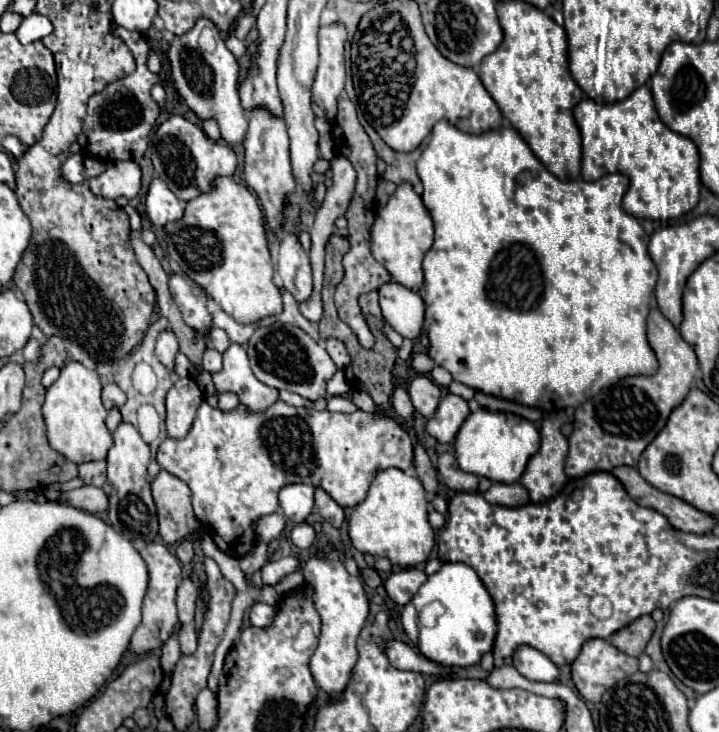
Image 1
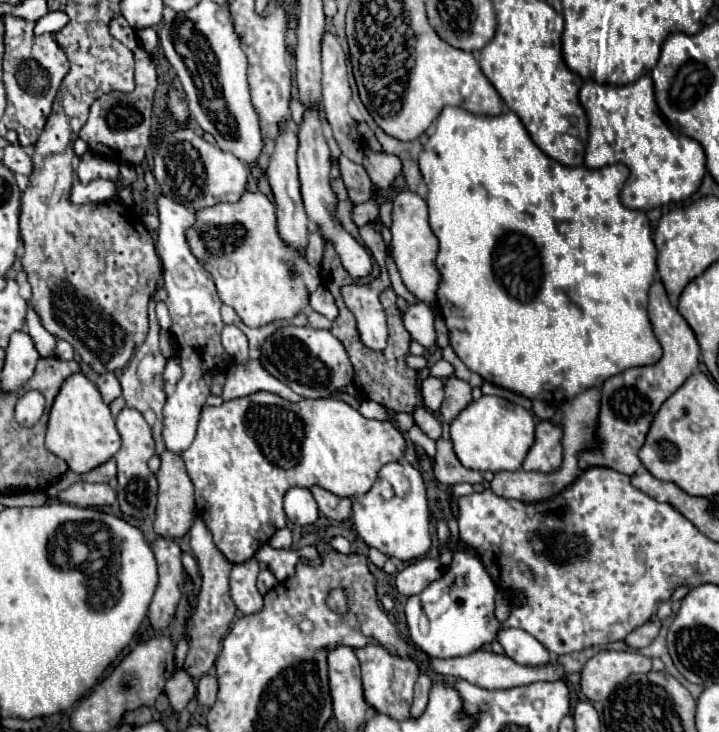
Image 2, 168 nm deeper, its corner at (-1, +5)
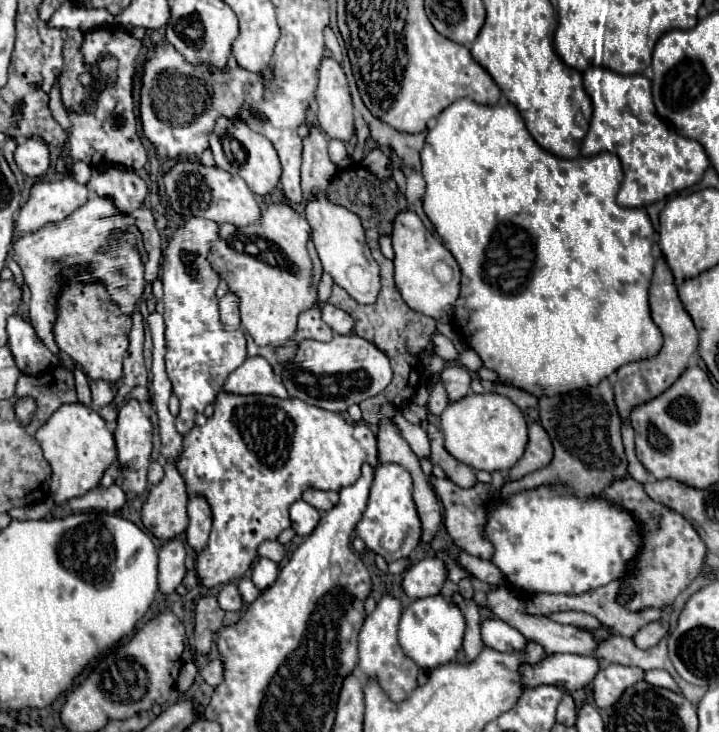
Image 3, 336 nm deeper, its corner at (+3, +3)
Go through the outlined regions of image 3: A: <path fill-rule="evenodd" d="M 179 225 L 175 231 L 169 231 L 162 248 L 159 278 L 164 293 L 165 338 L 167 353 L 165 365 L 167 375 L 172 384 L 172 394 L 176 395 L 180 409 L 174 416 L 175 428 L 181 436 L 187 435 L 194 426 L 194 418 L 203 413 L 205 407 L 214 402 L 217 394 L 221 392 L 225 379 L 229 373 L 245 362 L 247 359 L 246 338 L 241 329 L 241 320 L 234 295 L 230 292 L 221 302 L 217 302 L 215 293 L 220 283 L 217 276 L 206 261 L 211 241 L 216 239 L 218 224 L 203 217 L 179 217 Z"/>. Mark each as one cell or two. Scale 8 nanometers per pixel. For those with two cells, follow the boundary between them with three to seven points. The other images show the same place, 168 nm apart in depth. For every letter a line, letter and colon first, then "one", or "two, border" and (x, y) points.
A: two, border (218, 302), (217, 306), (221, 325), (228, 331), (240, 329)

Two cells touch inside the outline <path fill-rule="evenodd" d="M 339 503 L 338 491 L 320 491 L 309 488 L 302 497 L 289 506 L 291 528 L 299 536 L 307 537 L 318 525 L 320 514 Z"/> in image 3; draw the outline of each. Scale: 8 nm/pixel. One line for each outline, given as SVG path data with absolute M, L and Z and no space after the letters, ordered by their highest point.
M309 488L302 493L300 499L303 499L303 501L306 501L306 503L309 503L309 505L322 513L333 509L339 503L339 492Z
M300 499L289 506L291 528L299 536L307 537L318 525L320 511Z

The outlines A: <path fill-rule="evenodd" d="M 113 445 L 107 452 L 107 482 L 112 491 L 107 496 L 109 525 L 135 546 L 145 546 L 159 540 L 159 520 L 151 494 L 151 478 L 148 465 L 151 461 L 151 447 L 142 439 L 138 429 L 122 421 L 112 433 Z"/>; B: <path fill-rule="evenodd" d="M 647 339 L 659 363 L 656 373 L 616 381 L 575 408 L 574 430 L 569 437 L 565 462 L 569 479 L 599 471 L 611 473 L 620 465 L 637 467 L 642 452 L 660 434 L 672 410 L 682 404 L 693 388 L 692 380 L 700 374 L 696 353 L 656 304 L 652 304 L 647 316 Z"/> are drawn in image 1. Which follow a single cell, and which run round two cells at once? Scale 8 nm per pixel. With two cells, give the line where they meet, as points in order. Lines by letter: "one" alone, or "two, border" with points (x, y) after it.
A: one
B: one

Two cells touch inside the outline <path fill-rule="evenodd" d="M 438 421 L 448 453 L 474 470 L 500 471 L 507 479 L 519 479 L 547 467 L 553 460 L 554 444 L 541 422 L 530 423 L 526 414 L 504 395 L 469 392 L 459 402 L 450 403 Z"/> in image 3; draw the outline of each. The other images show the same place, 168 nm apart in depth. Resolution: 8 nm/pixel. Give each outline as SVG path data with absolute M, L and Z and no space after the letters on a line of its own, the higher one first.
M469 392L459 402L450 403L438 417L444 435L444 445L450 455L474 470L505 473L519 462L528 442L529 419L504 395Z
M531 421L528 426L528 442L519 462L515 463L509 471L504 473L507 479L519 479L547 467L554 456L554 444L549 434L545 432L541 422Z

